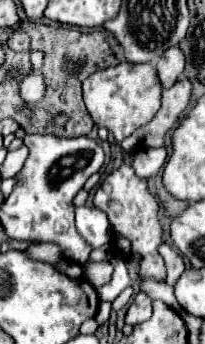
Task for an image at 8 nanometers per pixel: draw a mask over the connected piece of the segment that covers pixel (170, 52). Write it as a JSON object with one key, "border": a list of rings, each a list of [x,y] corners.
{"border":[[[178,46],[168,48],[160,56],[160,60],[156,64],[156,72],[158,72],[158,80],[160,80],[162,88],[174,86],[176,80],[180,78],[180,74],[182,74],[182,70],[184,70],[184,54],[182,54],[182,50]]]}

